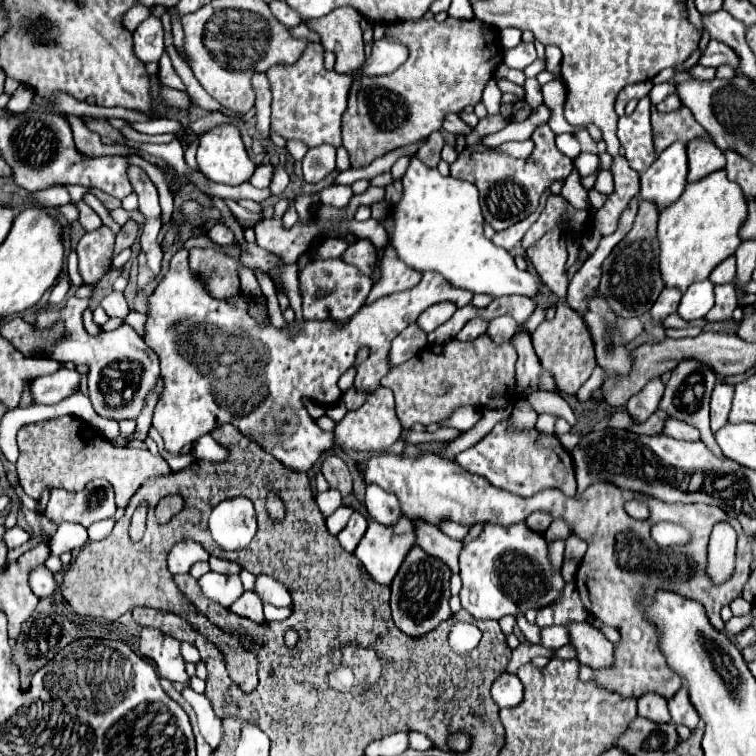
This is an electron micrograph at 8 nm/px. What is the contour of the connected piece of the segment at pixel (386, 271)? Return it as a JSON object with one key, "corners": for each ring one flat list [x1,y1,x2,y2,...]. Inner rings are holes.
{"corners":[[389,244,387,252,385,252,385,254,383,254,383,258,381,258,381,278,377,278,377,282,373,284,371,294,367,296,367,302,365,302,365,304,371,304,371,302,375,302,377,298,381,298,381,296,389,296,389,294,393,294,393,292,409,290,409,288,417,286,417,284,419,284,419,280,421,280,421,274,419,274,417,270,411,270,409,266,405,266,405,264,397,258,395,250,393,250,393,248,391,248,391,244]]}

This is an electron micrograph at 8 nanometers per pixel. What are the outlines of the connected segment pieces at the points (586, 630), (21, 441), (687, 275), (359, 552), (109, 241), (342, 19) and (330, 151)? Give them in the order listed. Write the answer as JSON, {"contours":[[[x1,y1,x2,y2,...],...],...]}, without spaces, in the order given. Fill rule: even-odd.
{"contours":[[[573,622,569,628,571,646,577,650,577,660,591,668,609,666,613,662,613,644,589,622]],[[59,416,51,420,41,420,35,424,25,424,17,434,19,460,17,476,19,484,31,498,41,498,49,488,83,490,91,478,105,478,115,488,117,506,127,506,129,498,139,490,143,482,153,476,165,476,171,472,163,456,153,456,149,450,141,448,115,448,110,441,93,432,87,422,77,416]],[[717,170,705,180,687,184,679,200,659,214,659,270,665,286,685,292,691,282,709,278,713,268,735,254,741,244,739,228,745,222,745,214,743,192,735,182,727,180,725,170]],[[369,514,369,526,367,526,367,532,365,536,361,538,357,550,355,550,355,556,361,560,361,564,365,566,365,570,369,572,369,576,379,582,379,584,385,584,389,586,391,580,395,578,397,570,401,568,401,562,405,560,405,554,409,554,409,550,417,544,417,538,415,538,415,520,409,518,409,516,401,516,395,524,391,526,383,526,379,524,371,514]],[[107,226,87,232,79,240,78,268,84,283,97,284,103,278,103,274,109,270,113,244,115,244,115,234]],[[351,6,335,8,323,18,305,20,305,24,321,36,325,50,335,52,337,72,353,72,365,62,363,32,359,28,361,16]],[[315,146,303,158,303,176,307,182,323,180,331,170,335,170,335,148,333,146]]]}

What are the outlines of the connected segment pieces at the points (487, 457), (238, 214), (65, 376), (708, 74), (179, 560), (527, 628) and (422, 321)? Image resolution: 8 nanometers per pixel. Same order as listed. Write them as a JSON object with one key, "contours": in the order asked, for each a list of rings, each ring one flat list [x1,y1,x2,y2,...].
{"contours":[[[511,416,503,418,475,446,459,452,455,462,471,474,485,476,493,486,505,488,519,496,533,496,545,488,559,488,565,494,577,492,573,458,559,442,559,436,539,432,537,428,515,430]],[[225,199,223,202,226,203,232,214,240,222,256,222,264,219,263,212,252,212,241,207,236,201,231,199]],[[61,366,57,372,41,376,33,382,33,398,37,404,57,404,71,394,79,392,81,374,77,370,69,370]],[[696,65,692,69,690,69,688,73,696,80,709,81,715,78,716,68]],[[193,540,175,544,167,556,171,574,187,574,189,568,199,560,209,560,209,554,203,550,199,542,193,542]],[[519,614,519,616,517,616,517,626,521,628,521,632,525,634,525,638,527,638,529,642,533,642,533,644,539,642,539,628,537,628,535,624,529,624,527,618,525,618,525,614]],[[439,302,437,306,431,306,429,310,425,310,419,318,417,318,417,324,429,334,433,332,437,326,445,324,453,314,455,314,457,306,453,302]]]}

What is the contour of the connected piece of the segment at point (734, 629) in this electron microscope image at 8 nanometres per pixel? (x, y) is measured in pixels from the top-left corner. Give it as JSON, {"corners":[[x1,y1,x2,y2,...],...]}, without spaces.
{"corners":[[747,614,747,616,741,616,741,618,733,616,729,622,725,622,725,632,727,632,729,636,733,636,733,634,741,632,741,628,745,630,747,626,751,626,751,614]]}

